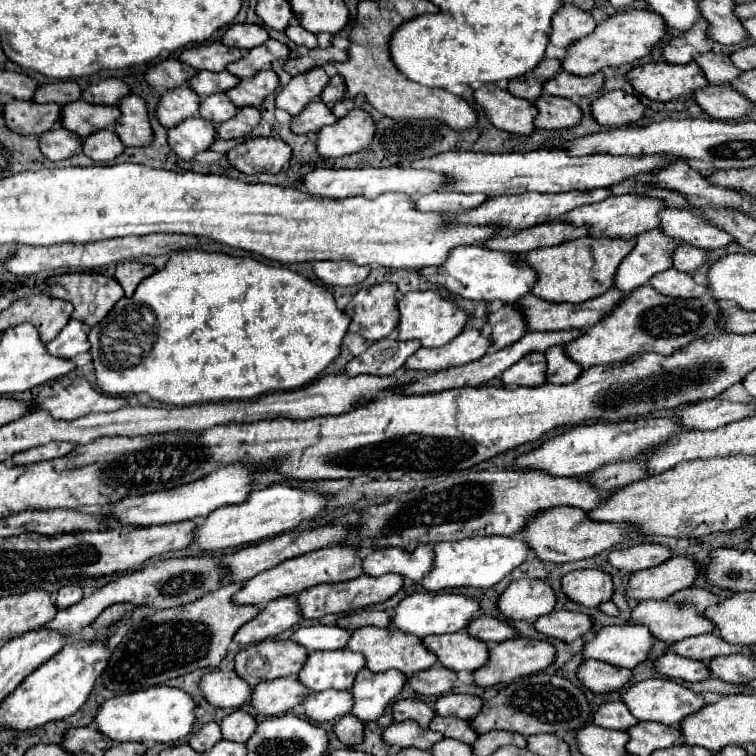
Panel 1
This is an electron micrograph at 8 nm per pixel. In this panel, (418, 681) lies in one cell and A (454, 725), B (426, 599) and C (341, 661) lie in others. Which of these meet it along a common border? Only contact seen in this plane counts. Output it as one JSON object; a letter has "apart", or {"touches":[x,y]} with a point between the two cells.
{"A":"apart","B":"apart","C":"apart"}

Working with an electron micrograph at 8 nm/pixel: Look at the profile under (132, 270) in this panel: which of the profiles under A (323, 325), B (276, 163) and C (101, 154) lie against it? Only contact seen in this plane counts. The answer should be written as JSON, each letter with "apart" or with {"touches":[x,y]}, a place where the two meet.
{"A":{"touches":[140,282]},"B":"apart","C":"apart"}

